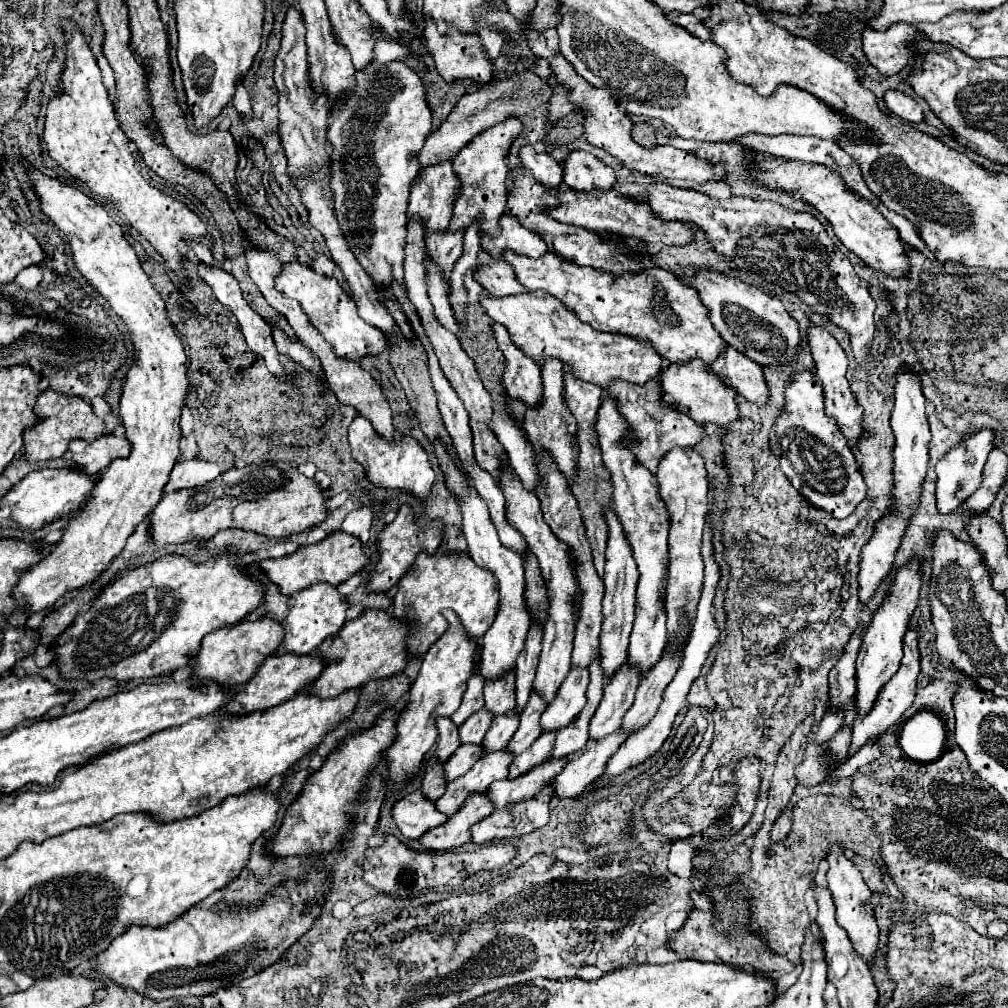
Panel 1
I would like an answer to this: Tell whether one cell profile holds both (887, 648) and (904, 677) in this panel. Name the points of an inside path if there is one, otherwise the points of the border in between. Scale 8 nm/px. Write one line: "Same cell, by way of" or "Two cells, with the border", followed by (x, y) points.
Two cells, with the border (856, 717), (866, 716), (871, 711), (881, 688), (891, 680), (899, 669), (904, 656), (903, 638), (908, 629)

